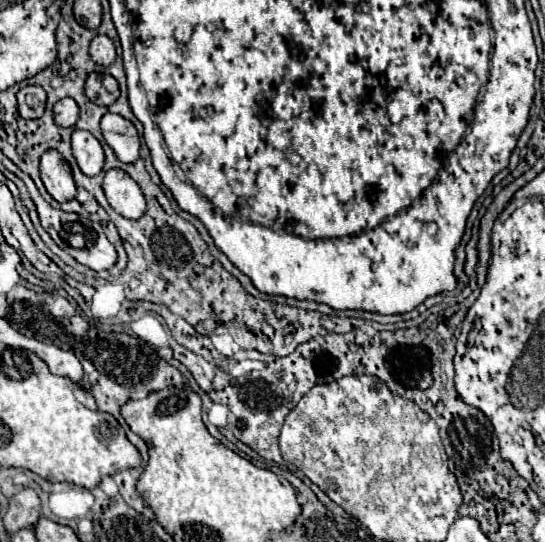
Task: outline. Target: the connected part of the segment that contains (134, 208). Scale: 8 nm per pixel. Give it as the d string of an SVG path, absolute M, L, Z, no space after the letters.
M116 168L108 170L104 174L102 188L104 188L106 200L114 208L114 212L118 212L130 220L136 220L144 214L144 210L146 210L144 194L126 172L116 170Z

